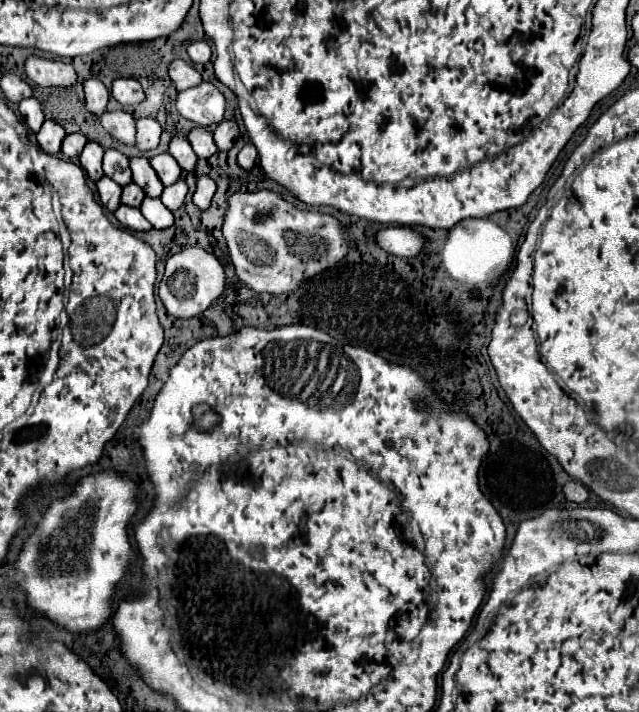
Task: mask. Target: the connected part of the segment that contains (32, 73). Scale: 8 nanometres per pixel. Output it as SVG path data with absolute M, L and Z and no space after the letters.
M40 57L26 59L26 75L32 83L40 87L72 87L78 81L78 75L72 65Z

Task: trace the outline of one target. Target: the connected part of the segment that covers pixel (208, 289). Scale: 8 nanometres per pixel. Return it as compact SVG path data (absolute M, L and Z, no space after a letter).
M186 247L166 261L166 271L160 281L158 295L172 317L190 319L204 313L222 295L224 285L226 275L220 261L202 247Z

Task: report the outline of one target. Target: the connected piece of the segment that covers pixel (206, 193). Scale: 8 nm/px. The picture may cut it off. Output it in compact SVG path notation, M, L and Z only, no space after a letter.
M200 177L198 179L198 189L194 193L194 203L206 211L212 205L212 197L216 193L216 183L210 177Z

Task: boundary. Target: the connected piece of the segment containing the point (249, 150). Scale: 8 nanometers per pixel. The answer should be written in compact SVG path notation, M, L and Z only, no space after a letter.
M246 145L240 153L238 153L238 165L242 167L242 169L246 169L246 171L250 171L252 167L254 167L254 163L256 163L256 147L254 145Z

